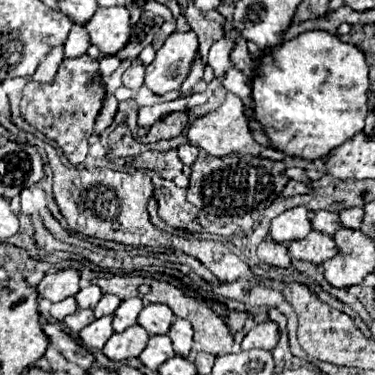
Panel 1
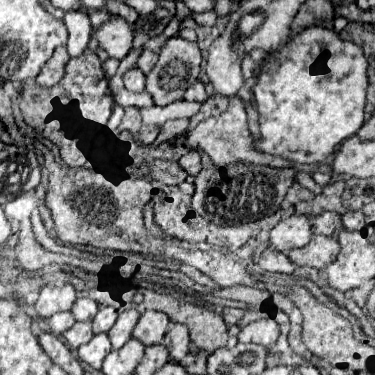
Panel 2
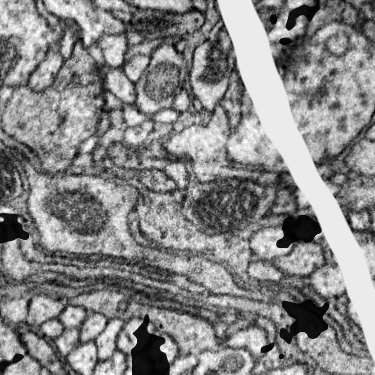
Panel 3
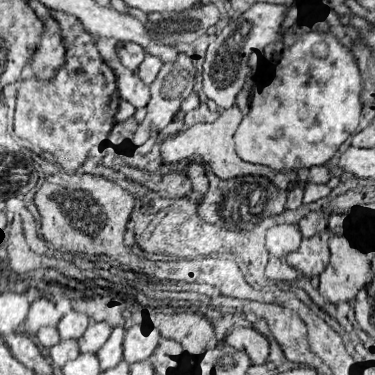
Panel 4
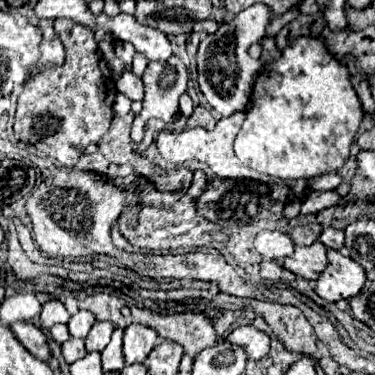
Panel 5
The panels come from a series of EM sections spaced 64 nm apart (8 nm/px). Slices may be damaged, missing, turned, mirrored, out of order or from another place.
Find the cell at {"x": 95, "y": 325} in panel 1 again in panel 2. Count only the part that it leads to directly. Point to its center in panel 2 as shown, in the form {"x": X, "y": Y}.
{"x": 93, "y": 354}

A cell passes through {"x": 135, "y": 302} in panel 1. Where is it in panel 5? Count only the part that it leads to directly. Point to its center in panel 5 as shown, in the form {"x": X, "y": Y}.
{"x": 112, "y": 361}

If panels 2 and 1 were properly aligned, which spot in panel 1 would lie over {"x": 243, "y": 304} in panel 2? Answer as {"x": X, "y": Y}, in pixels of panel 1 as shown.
{"x": 243, "y": 309}

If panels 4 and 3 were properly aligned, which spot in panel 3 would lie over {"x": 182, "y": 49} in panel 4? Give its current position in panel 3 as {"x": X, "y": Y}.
{"x": 165, "y": 48}

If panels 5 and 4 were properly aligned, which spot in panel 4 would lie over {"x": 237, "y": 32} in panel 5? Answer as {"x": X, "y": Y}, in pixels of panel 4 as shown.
{"x": 240, "y": 36}

